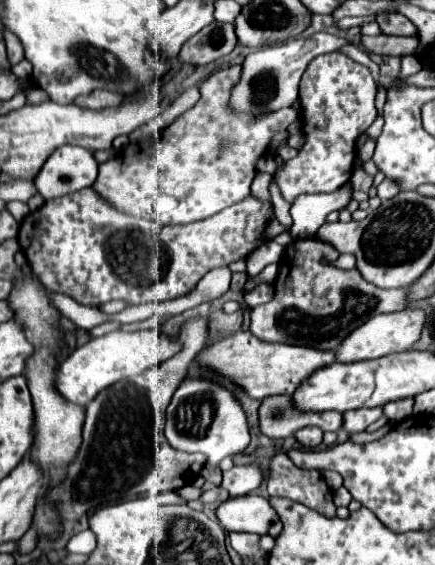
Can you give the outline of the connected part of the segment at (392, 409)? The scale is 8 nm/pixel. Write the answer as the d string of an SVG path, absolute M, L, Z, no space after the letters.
M405 398L405 400L395 400L383 406L383 414L389 420L405 420L413 414L413 398Z

